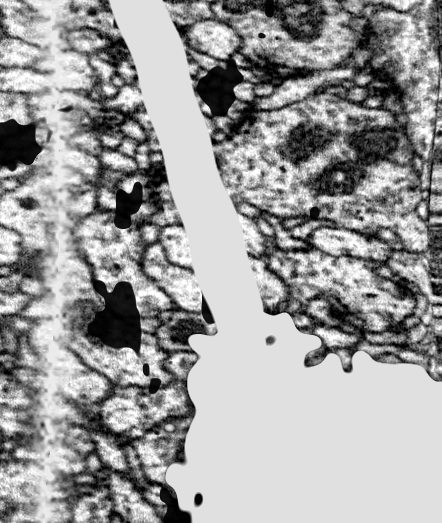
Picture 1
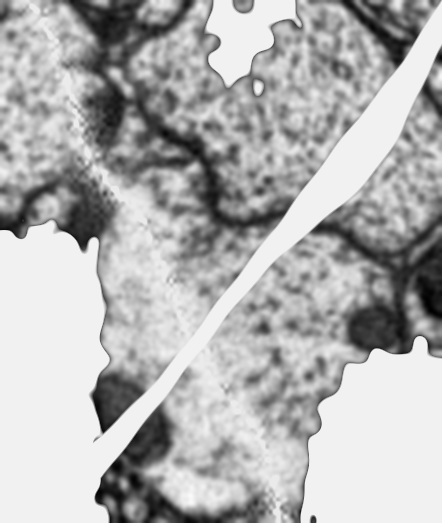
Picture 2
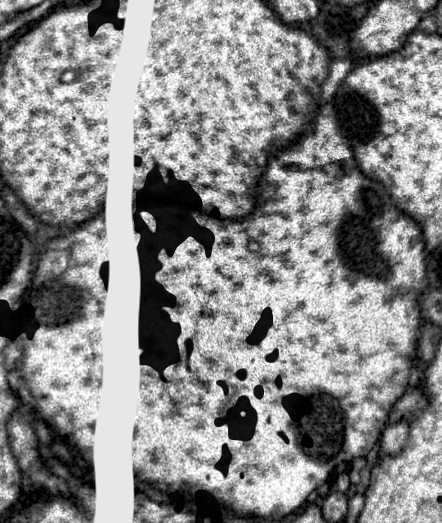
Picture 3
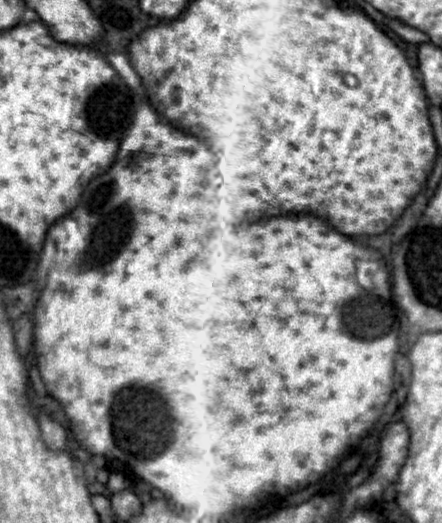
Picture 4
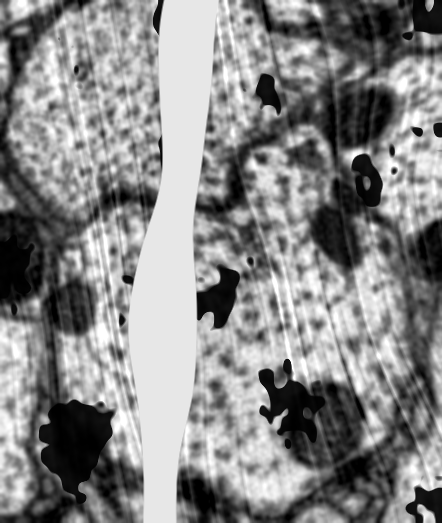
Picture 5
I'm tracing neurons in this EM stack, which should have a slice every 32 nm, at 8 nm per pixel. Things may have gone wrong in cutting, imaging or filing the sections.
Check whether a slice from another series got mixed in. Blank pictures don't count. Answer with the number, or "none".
1

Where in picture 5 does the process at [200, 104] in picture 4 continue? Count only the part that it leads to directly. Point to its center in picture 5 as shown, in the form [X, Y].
[121, 92]

